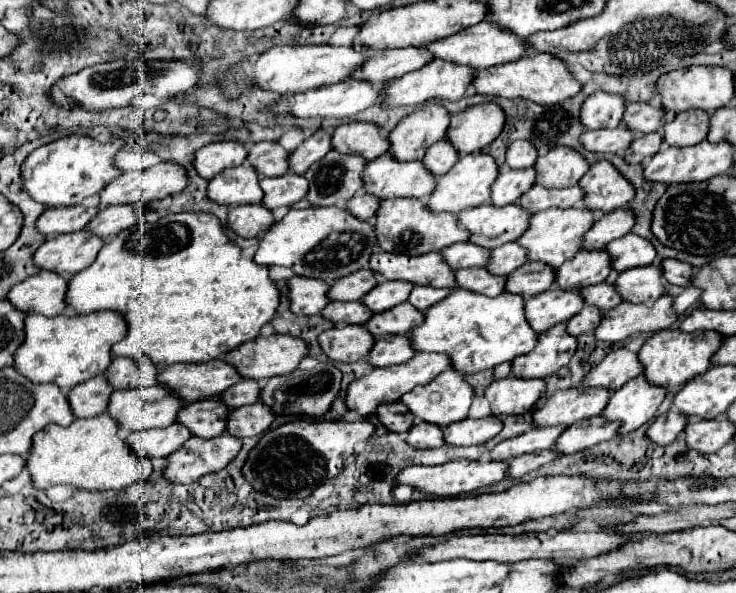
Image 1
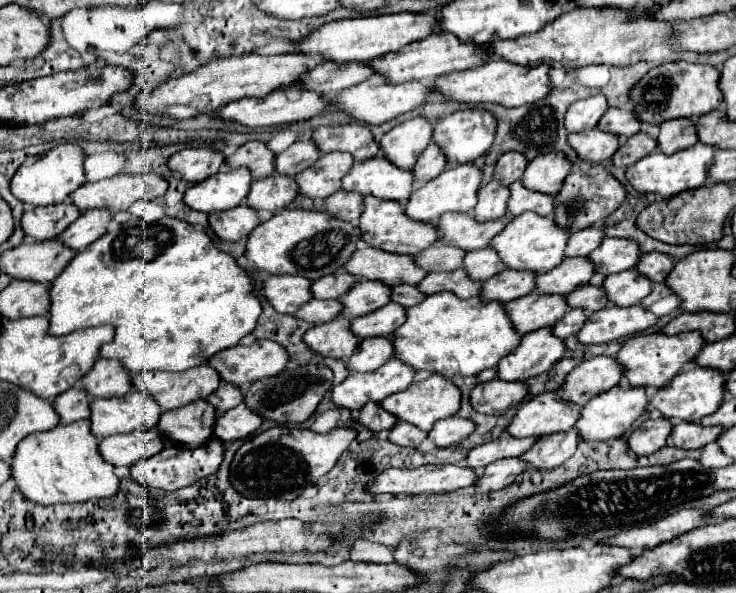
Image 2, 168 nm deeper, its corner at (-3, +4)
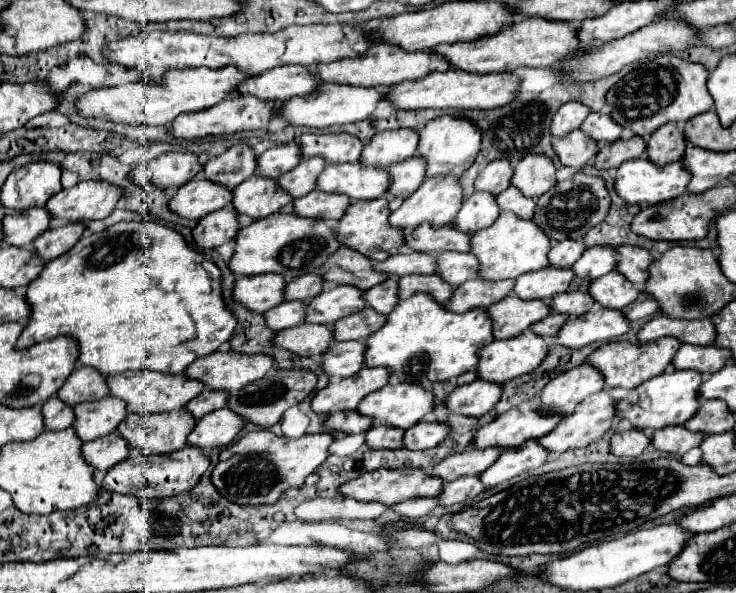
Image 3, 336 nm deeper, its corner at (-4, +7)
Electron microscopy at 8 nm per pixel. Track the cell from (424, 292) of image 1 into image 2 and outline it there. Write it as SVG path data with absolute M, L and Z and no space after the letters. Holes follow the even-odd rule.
M399 284L399 286L391 286L391 302L397 302L399 306L415 306L425 294L421 294L415 286L409 284Z

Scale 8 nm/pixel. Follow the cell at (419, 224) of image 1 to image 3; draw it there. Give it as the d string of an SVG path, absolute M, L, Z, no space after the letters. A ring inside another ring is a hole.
M378 197L372 201L352 201L348 211L340 219L336 235L340 235L342 245L348 245L360 251L362 255L368 255L368 259L372 261L384 261L400 253L400 247L404 247L404 231L398 227L392 227L388 217L390 217L390 207L384 197Z

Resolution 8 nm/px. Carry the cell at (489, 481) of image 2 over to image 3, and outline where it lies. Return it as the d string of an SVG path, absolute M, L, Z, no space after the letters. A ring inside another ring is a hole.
M480 473L464 475L462 479L448 483L446 489L438 495L438 499L440 499L440 505L456 505L456 503L472 499L472 497L484 493L484 491L486 491L486 487L480 481Z

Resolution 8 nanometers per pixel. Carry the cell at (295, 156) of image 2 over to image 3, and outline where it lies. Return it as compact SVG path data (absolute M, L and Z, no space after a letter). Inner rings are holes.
M286 143L286 145L276 145L268 151L264 151L258 157L258 167L264 171L266 177L280 177L288 171L292 171L294 167L298 167L298 163L302 161L302 151L298 147L298 143Z

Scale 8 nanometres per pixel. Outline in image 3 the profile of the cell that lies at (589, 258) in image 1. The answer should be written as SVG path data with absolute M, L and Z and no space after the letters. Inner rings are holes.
M544 267L540 271L532 271L528 275L520 275L514 285L514 293L520 299L550 299L556 293L568 291L568 285L574 279L572 269L556 269Z

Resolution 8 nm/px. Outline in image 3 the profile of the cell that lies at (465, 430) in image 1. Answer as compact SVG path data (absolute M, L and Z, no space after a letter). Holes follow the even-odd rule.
M420 421L416 427L410 427L404 435L406 449L430 449L440 445L448 437L448 425L438 421Z

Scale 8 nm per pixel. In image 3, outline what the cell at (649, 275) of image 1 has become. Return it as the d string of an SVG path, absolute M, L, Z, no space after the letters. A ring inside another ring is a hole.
M610 271L608 275L594 279L588 293L606 309L624 309L640 295L640 291L624 275L620 275L620 271Z

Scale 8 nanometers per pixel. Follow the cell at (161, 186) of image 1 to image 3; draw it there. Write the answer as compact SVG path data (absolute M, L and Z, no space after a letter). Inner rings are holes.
M80 181L74 187L56 193L46 203L46 209L52 217L92 221L108 217L120 199L124 199L120 185L112 185L108 181Z

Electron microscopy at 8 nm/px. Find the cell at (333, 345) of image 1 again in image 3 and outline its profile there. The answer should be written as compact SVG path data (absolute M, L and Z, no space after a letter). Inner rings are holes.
M302 323L300 327L290 327L280 331L276 335L276 345L304 357L324 355L332 345L332 327Z

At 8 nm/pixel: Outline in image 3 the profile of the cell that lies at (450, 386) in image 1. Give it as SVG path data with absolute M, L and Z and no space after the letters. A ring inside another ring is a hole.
M396 383L370 393L360 401L358 411L378 419L380 423L410 429L434 411L434 399L432 389L424 385Z

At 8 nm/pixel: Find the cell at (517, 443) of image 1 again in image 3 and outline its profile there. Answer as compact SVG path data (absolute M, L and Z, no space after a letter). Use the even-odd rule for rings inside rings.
M472 447L470 451L450 455L444 459L444 463L438 463L432 473L446 479L454 481L462 475L474 475L478 471L486 471L498 457L500 457L500 447L488 447L488 449L476 449Z

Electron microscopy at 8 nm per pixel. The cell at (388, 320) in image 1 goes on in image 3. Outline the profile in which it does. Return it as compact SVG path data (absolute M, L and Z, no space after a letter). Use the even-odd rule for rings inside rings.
M364 309L364 311L358 311L356 315L336 321L334 339L336 341L352 341L352 339L366 341L368 335L376 333L380 327L384 327L384 323L386 323L386 315L372 309Z

